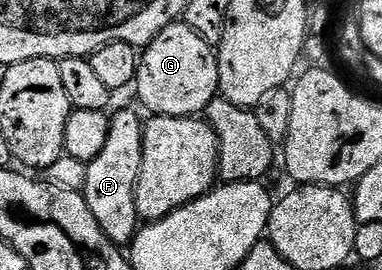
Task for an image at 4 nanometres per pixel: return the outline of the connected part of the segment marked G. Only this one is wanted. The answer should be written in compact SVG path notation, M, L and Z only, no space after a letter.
M180 20L165 27L142 51L139 70L135 74L133 90L139 93L139 102L155 116L173 116L174 118L193 118L202 115L209 100L219 94L219 56L216 47L210 46L193 28Z

